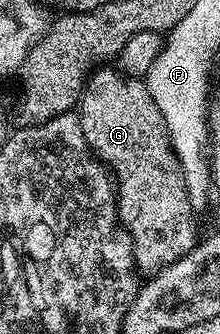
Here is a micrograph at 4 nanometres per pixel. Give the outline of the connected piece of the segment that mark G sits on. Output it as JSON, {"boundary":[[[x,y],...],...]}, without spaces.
{"boundary":[[[101,66],[90,75],[89,79],[85,82],[85,90],[81,93],[79,101],[79,115],[81,118],[81,125],[83,126],[83,138],[87,142],[89,151],[109,169],[117,189],[117,219],[121,221],[129,237],[133,239],[133,262],[138,273],[145,272],[144,274],[154,274],[163,270],[164,267],[170,266],[179,258],[183,258],[185,254],[196,247],[199,241],[197,235],[197,220],[195,209],[189,191],[185,185],[185,175],[181,173],[181,164],[177,160],[177,156],[173,153],[173,147],[169,141],[169,131],[167,130],[167,122],[163,122],[163,114],[159,114],[159,106],[155,106],[155,98],[151,98],[149,88],[145,84],[144,79],[133,79],[132,76],[122,74],[116,67]]]}

